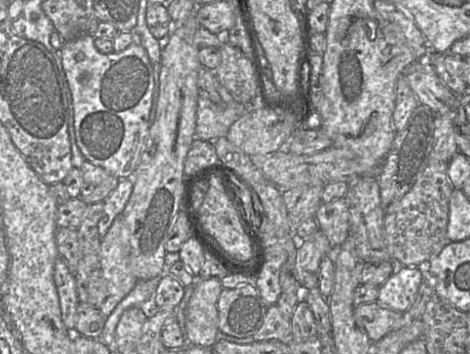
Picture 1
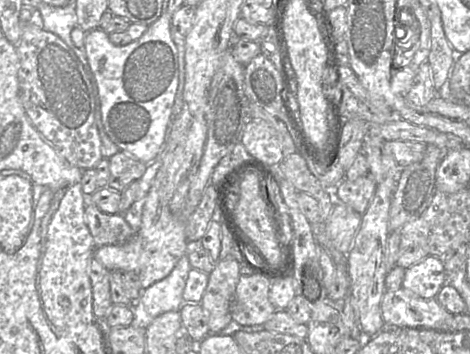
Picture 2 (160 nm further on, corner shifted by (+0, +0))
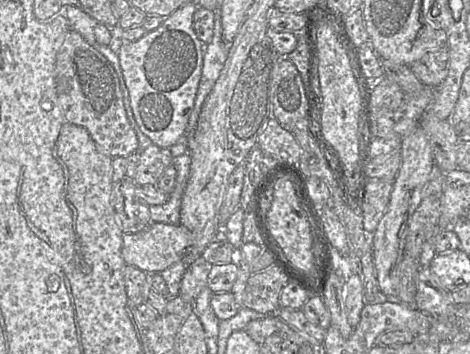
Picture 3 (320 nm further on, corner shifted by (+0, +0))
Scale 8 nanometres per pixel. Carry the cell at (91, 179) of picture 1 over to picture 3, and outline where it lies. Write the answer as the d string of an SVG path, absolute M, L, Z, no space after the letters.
M152 144L146 149L138 149L130 155L126 176L131 177L139 186L154 185L173 159L169 148Z

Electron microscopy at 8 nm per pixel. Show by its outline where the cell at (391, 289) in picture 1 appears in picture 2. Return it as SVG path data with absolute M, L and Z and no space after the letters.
M428 256L405 270L402 287L422 298L435 298L448 283L448 274L441 257Z

